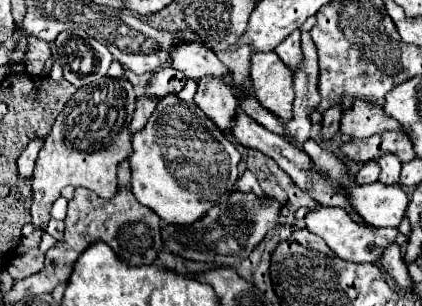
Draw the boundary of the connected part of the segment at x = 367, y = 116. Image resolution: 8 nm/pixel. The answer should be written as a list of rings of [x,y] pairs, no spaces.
[[[356,101],[354,107],[348,109],[340,119],[340,133],[356,139],[364,139],[380,131],[398,131],[398,129],[400,127],[396,125],[396,121],[388,119],[382,113],[382,107],[370,107],[364,101]]]

